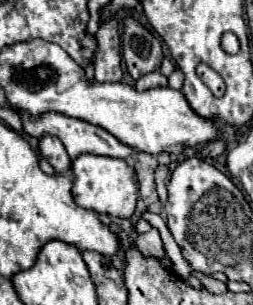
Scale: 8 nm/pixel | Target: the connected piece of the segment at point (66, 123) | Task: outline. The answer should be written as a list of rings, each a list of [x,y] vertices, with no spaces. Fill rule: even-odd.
[[[48,111],[48,115],[40,115],[40,119],[28,119],[28,115],[22,115],[22,123],[24,123],[26,133],[32,135],[32,137],[40,137],[44,133],[50,133],[50,135],[58,137],[72,159],[82,155],[82,153],[108,155],[108,157],[118,157],[118,159],[126,159],[126,157],[134,155],[132,147],[120,143],[114,135],[108,135],[108,131],[104,131],[102,127],[96,127],[96,125],[92,125],[88,121],[82,121],[82,119],[72,119],[68,115],[56,115],[54,111]]]

